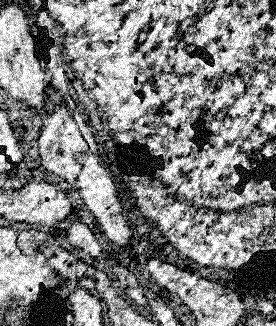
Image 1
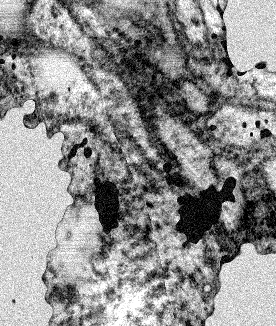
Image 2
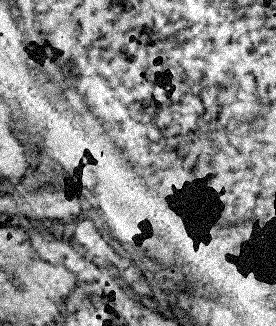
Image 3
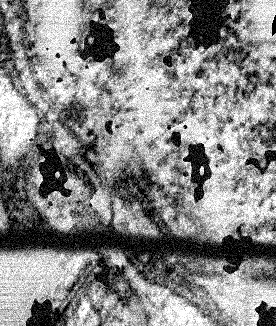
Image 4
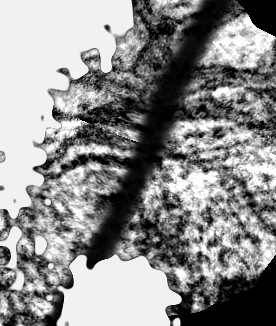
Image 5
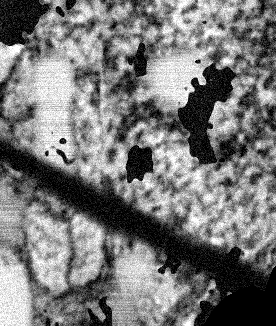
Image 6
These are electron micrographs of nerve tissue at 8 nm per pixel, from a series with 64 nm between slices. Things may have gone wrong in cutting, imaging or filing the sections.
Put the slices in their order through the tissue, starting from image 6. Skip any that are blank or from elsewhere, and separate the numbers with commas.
6, 5, 2, 1, 3, 4

